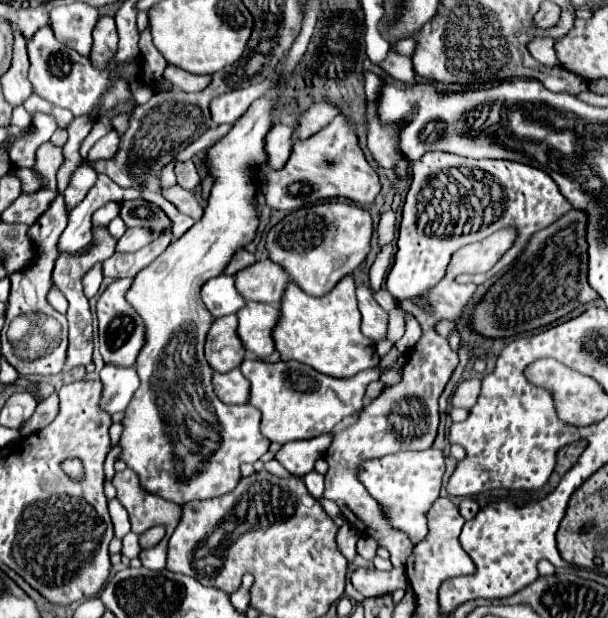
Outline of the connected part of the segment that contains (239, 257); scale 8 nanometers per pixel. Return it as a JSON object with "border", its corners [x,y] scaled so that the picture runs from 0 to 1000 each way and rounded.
{"border":[[[393,403],[393,409],[387,409],[387,416],[377,422],[377,429],[373,429],[373,435],[370,435],[367,442],[370,442],[370,445],[387,445],[390,439],[410,432],[413,426],[419,426],[416,409],[410,409],[406,403]]]}

